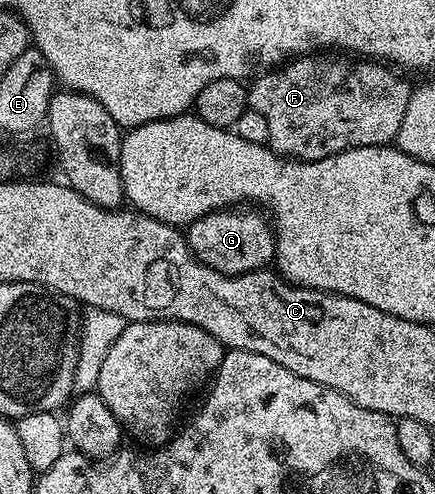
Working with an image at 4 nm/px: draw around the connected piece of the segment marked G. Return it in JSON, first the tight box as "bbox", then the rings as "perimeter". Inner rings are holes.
{"bbox":[184,208,274,274],"perimeter":[[[258,208],[209,210],[184,230],[188,248],[208,268],[221,274],[265,270],[274,260],[274,227]]]}

